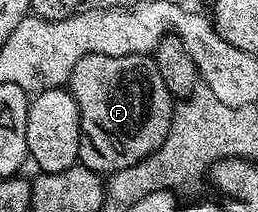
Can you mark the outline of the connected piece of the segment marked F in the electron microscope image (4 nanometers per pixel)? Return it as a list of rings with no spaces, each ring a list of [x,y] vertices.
[[[88,54],[76,62],[68,81],[68,91],[76,98],[80,110],[80,163],[88,170],[99,174],[113,174],[128,166],[136,166],[144,158],[151,156],[172,126],[176,107],[175,97],[170,95],[160,70],[149,55],[145,56],[109,56],[108,54]]]

